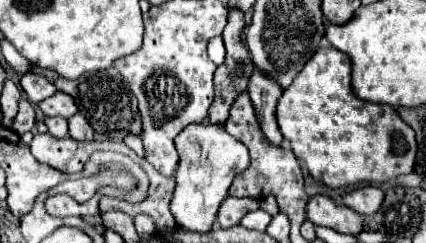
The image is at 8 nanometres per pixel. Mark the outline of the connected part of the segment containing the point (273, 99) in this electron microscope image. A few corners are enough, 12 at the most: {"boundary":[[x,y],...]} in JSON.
{"boundary":[[255,69],[247,93],[263,133],[281,145],[275,107],[283,89]]}

